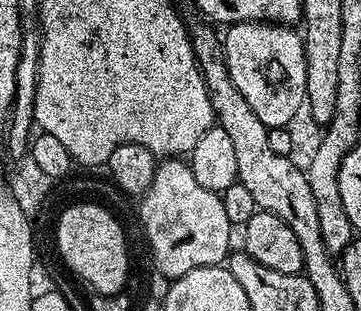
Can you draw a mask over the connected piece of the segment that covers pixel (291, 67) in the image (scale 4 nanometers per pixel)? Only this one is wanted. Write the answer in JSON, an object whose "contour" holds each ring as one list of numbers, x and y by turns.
{"contour":[[234,22,226,30,223,49,235,88,265,126,289,126,306,105,307,64,302,35,275,22]]}

